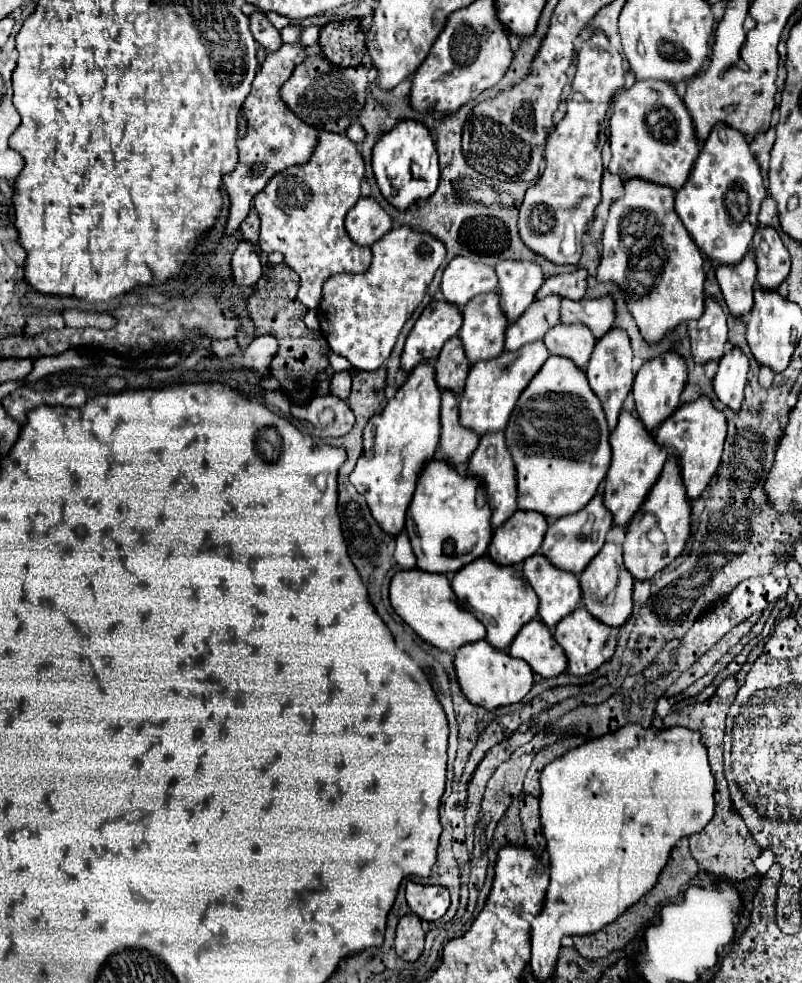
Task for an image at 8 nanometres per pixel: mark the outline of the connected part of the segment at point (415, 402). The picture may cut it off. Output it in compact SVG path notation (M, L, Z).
M420 363L412 369L406 383L396 391L396 395L388 401L382 413L374 415L366 429L364 429L364 445L362 455L358 457L358 463L354 471L350 473L352 485L366 497L366 503L370 507L370 513L376 517L376 523L386 529L386 533L392 533L392 537L400 535L404 531L406 521L406 509L412 501L412 495L416 491L416 481L420 473L424 471L426 463L432 461L438 449L438 435L440 435L440 389L434 381L434 369L430 363Z

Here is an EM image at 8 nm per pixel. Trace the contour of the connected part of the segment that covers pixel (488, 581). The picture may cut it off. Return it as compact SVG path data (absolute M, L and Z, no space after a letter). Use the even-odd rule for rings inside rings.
M480 557L466 565L452 579L452 591L460 603L470 605L476 619L486 627L486 641L498 651L506 651L516 633L536 617L538 599L518 567L500 567L490 557Z

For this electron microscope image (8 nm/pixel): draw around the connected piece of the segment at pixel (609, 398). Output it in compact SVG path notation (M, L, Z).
M610 329L594 347L594 353L590 357L590 363L586 367L586 377L590 381L590 389L596 393L596 397L602 403L602 409L608 419L608 427L614 429L618 423L618 415L622 411L622 403L626 395L632 391L632 347L630 339L624 329Z

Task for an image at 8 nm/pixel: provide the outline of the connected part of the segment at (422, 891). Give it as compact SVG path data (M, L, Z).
M412 881L406 885L406 901L412 913L424 921L440 919L450 907L448 889L440 885L418 885Z

